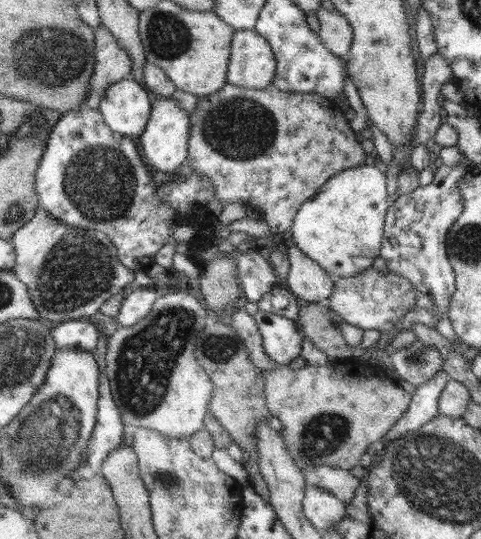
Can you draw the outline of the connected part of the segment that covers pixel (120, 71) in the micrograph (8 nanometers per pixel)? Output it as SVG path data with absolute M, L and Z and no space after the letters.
M105 26L96 29L96 69L92 77L92 90L85 106L98 109L101 98L114 83L134 77L132 55L113 37Z

